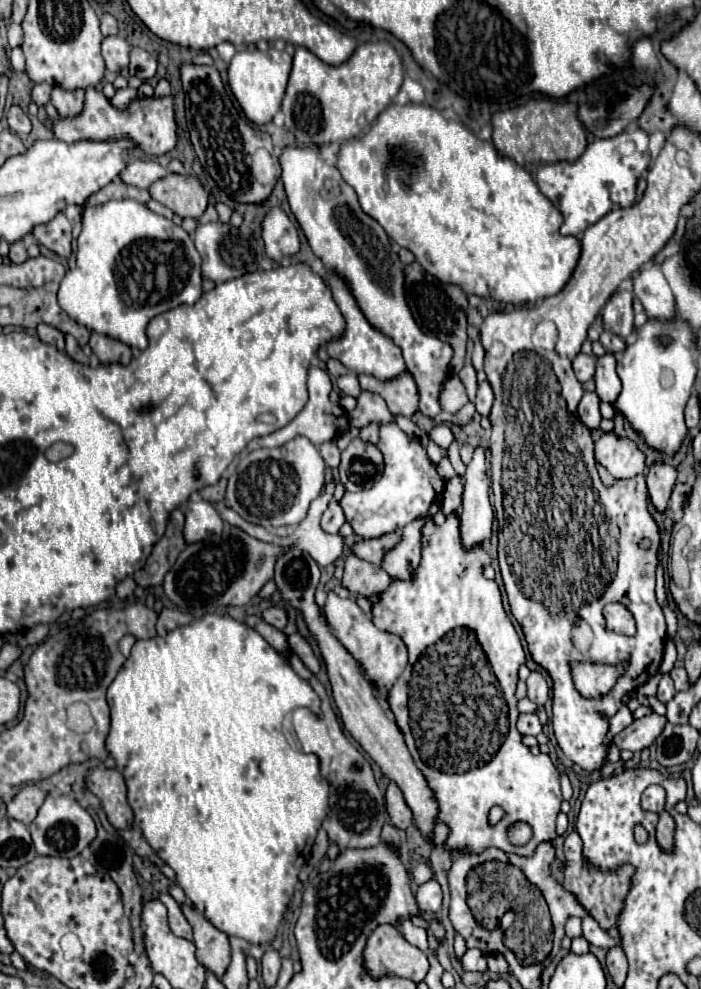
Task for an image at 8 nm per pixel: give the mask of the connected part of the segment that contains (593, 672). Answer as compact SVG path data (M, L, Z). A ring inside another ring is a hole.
M591 661L585 663L573 663L573 679L575 687L581 695L587 697L601 697L615 685L617 677L623 673L623 665L611 667L611 665L597 665Z

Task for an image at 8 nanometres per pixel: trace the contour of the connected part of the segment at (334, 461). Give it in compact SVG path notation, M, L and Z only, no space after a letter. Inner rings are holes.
M331 441L331 443L325 443L323 447L319 447L319 453L321 453L321 457L325 459L325 463L327 463L327 467L337 467L339 465L339 449L337 449L337 445Z

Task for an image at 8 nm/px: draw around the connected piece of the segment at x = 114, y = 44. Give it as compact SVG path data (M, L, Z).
M119 35L105 37L103 59L105 59L107 69L113 73L119 73L121 69L125 69L129 65L129 51L131 51L131 47L123 37L119 37Z

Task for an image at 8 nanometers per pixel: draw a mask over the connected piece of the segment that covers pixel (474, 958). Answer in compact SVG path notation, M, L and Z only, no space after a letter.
M467 949L461 963L467 971L481 971L481 973L487 971L487 957L479 949Z

